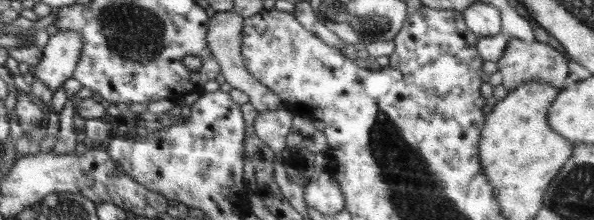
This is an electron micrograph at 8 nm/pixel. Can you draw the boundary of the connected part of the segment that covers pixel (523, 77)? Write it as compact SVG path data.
M515 38L508 40L506 50L503 51L502 57L496 62L498 71L501 73L502 85L510 91L518 85L531 83L532 81L546 81L553 87L562 89L565 78L569 74L569 68L567 67L569 60L566 54L561 54L545 42L539 42L535 39L531 43L527 43Z

